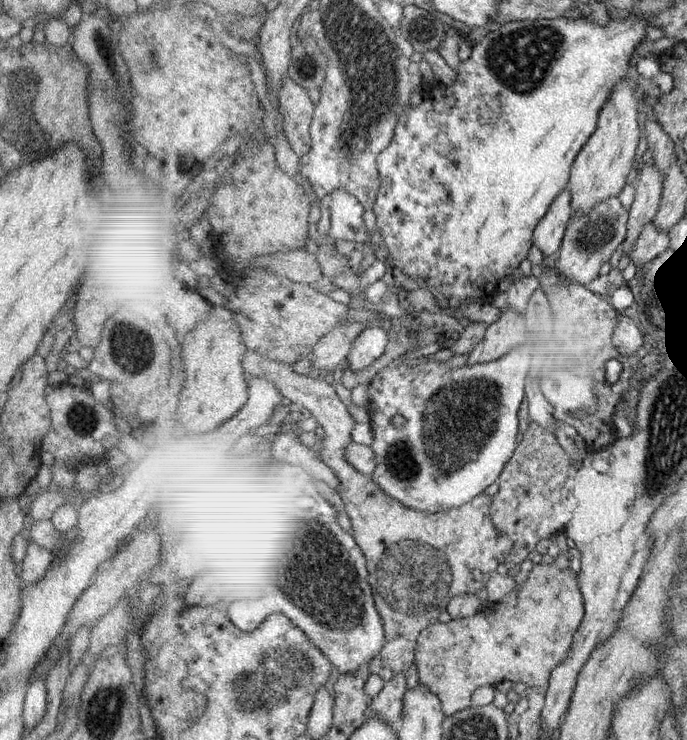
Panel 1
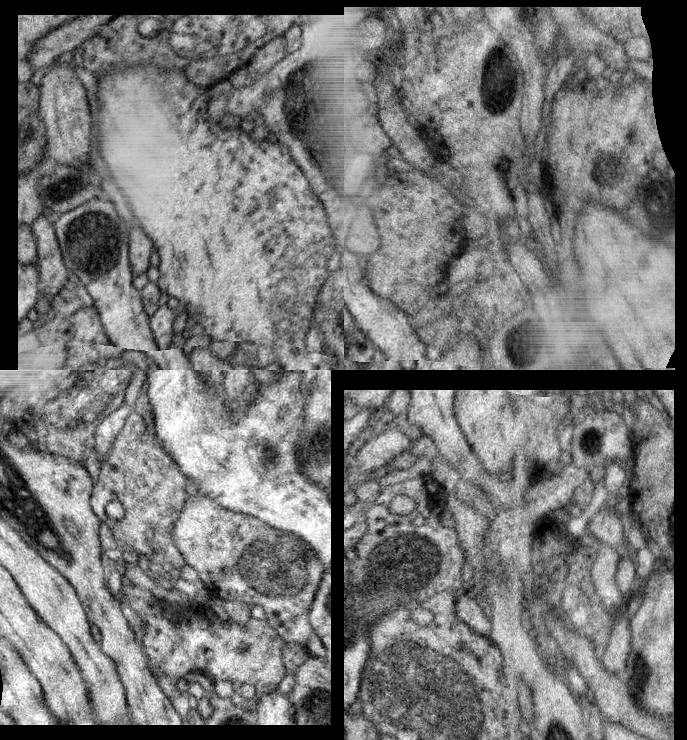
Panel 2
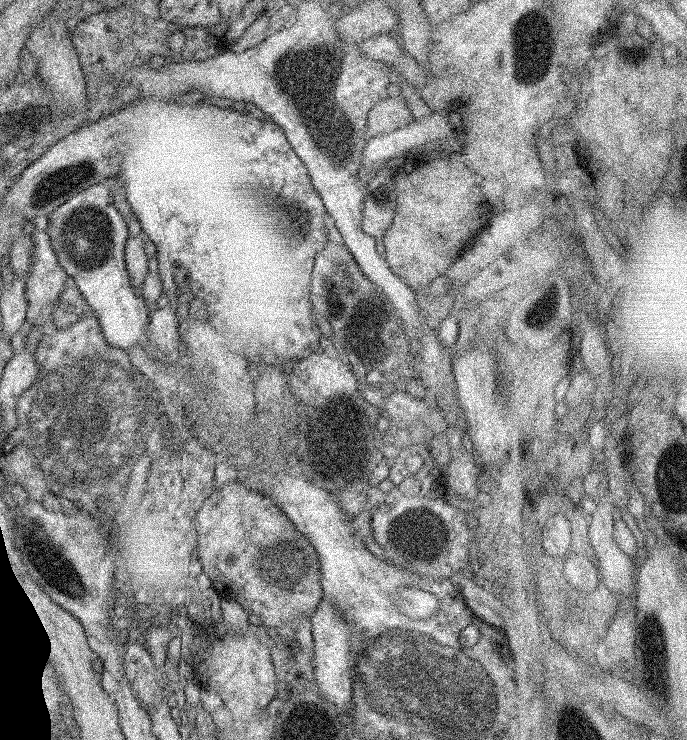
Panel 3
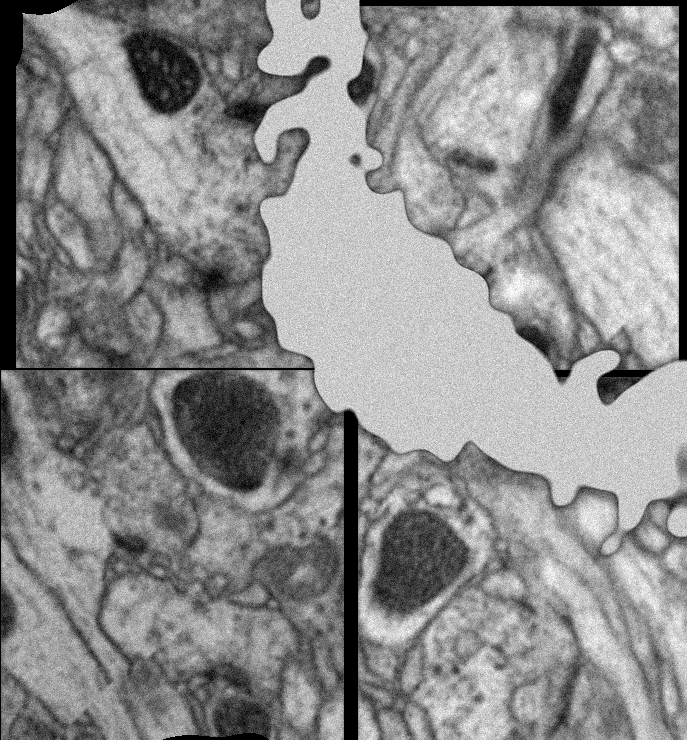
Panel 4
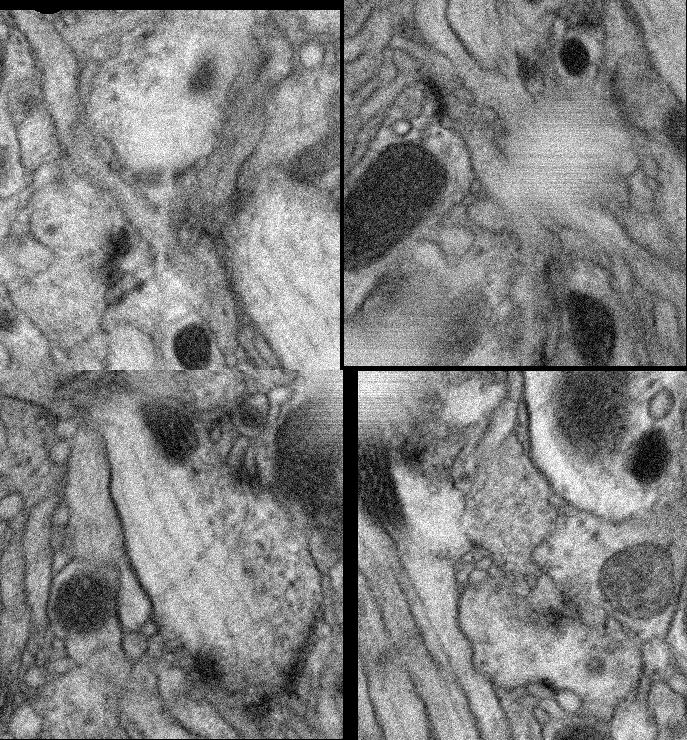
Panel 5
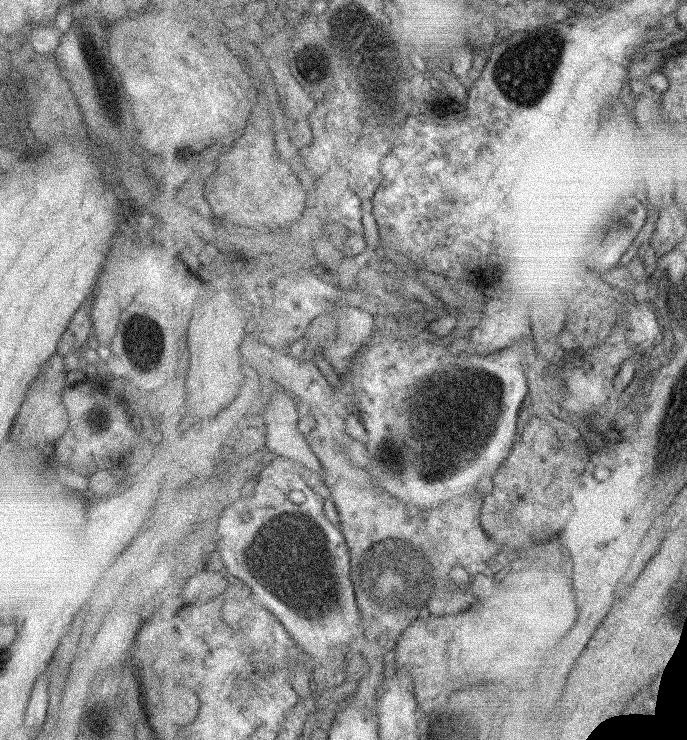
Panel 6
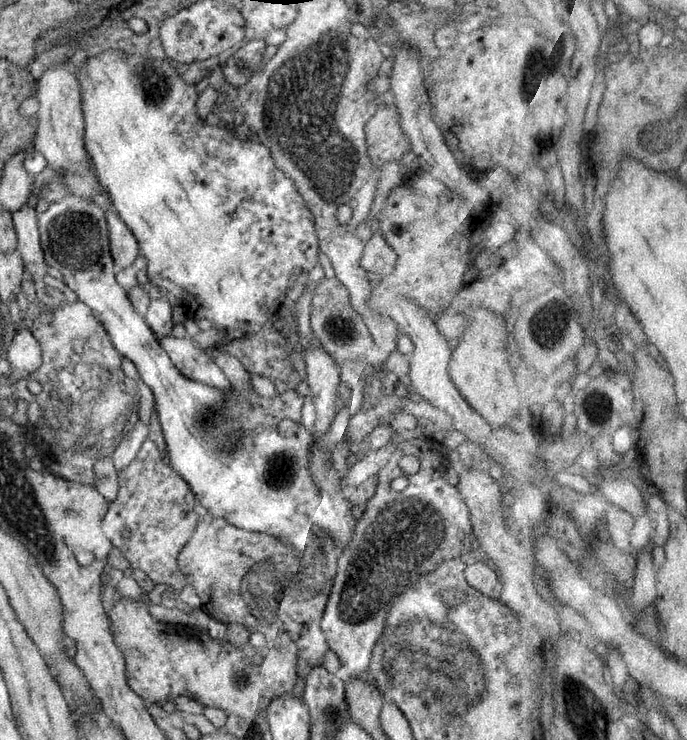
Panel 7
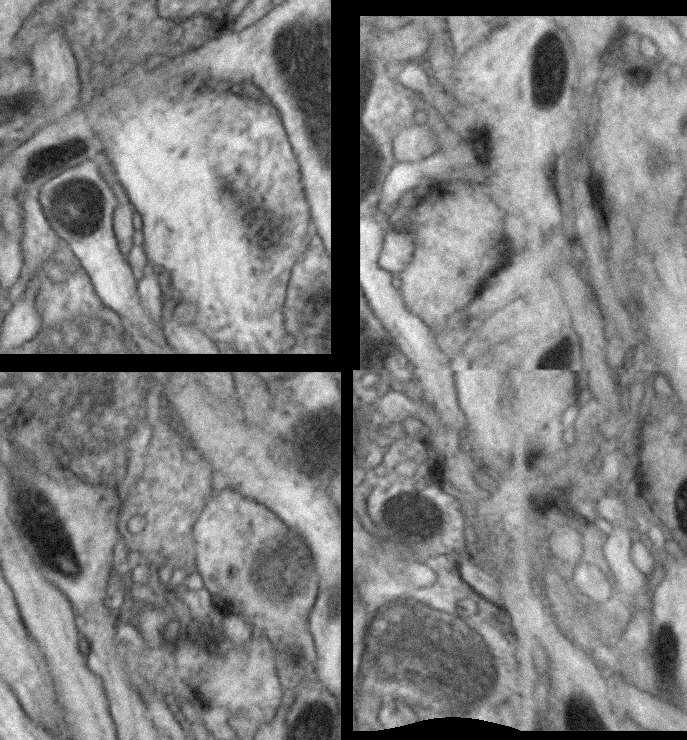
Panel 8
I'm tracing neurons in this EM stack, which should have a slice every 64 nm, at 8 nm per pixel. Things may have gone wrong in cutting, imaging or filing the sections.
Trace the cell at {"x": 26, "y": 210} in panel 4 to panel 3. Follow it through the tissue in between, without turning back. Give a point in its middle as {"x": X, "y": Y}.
{"x": 13, "y": 306}

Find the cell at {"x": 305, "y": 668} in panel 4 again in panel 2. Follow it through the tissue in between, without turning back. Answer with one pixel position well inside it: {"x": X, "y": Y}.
{"x": 276, "y": 713}

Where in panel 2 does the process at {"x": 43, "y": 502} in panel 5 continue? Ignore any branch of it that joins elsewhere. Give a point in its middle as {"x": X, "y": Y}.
{"x": 25, "y": 205}

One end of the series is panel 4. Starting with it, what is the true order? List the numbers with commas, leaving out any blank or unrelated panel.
4, 6, 1, 5, 7, 2, 8, 3

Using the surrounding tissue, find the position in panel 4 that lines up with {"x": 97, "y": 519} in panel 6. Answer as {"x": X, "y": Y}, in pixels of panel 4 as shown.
{"x": 612, "y": 518}

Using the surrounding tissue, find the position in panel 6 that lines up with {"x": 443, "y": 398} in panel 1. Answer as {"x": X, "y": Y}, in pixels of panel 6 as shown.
{"x": 436, "y": 391}

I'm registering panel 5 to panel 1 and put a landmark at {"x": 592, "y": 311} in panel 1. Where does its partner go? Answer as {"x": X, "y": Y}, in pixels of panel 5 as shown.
{"x": 69, "y": 691}

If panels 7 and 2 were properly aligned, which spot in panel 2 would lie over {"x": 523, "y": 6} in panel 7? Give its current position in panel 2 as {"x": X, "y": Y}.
{"x": 484, "y": 14}

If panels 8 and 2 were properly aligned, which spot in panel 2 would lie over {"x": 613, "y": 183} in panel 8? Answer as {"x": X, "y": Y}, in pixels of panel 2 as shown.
{"x": 563, "y": 188}

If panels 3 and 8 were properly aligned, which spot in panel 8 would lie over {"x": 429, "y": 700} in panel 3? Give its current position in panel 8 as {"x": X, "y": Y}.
{"x": 427, "y": 659}

